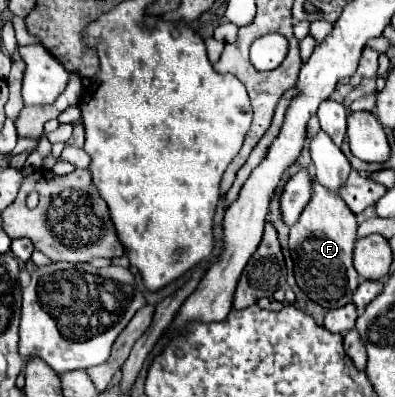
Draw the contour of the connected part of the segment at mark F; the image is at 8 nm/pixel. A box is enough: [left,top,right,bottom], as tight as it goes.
[288,181,358,309]

